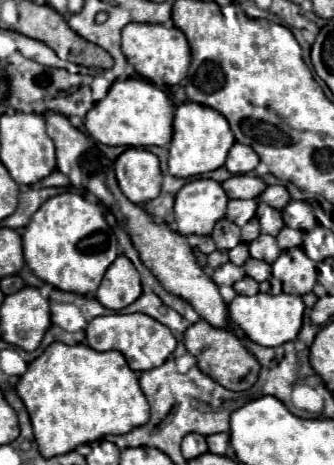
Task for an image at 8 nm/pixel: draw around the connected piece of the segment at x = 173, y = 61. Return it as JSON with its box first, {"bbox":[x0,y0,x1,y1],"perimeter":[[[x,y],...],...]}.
{"bbox":[122,23,192,87],"perimeter":[[[128,23],[122,29],[122,53],[142,77],[146,77],[158,87],[178,85],[186,77],[192,59],[186,35],[180,29],[176,27],[168,29],[166,25],[150,25],[150,23]]]}

